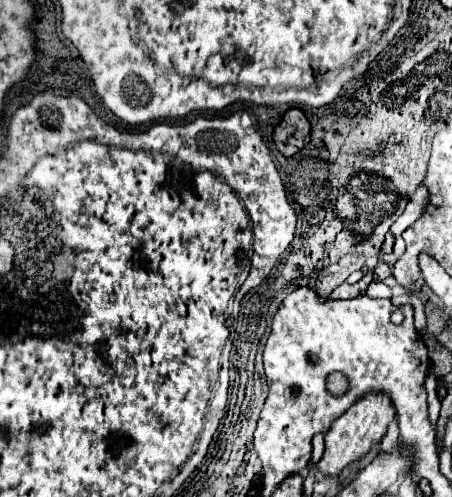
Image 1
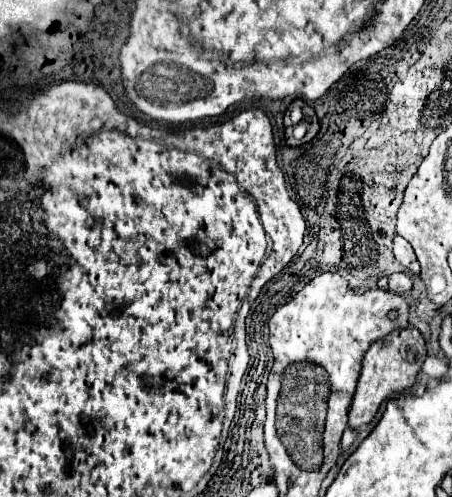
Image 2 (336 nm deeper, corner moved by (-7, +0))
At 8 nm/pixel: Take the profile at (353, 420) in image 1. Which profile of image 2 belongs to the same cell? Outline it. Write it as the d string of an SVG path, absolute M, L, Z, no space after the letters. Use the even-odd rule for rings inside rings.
M407 327L407 329L399 329L391 335L387 335L385 339L373 343L369 347L369 351L365 353L365 359L363 359L363 369L361 369L361 377L359 377L359 383L357 383L357 391L355 391L355 397L353 397L353 403L351 403L351 409L349 409L349 427L353 431L361 429L363 425L369 425L381 403L387 401L389 397L393 397L395 393L403 393L407 389L413 387L415 379L417 379L417 373L419 373L419 363L409 363L407 359L401 357L401 345L405 339L409 337L419 337L419 331L415 327Z

